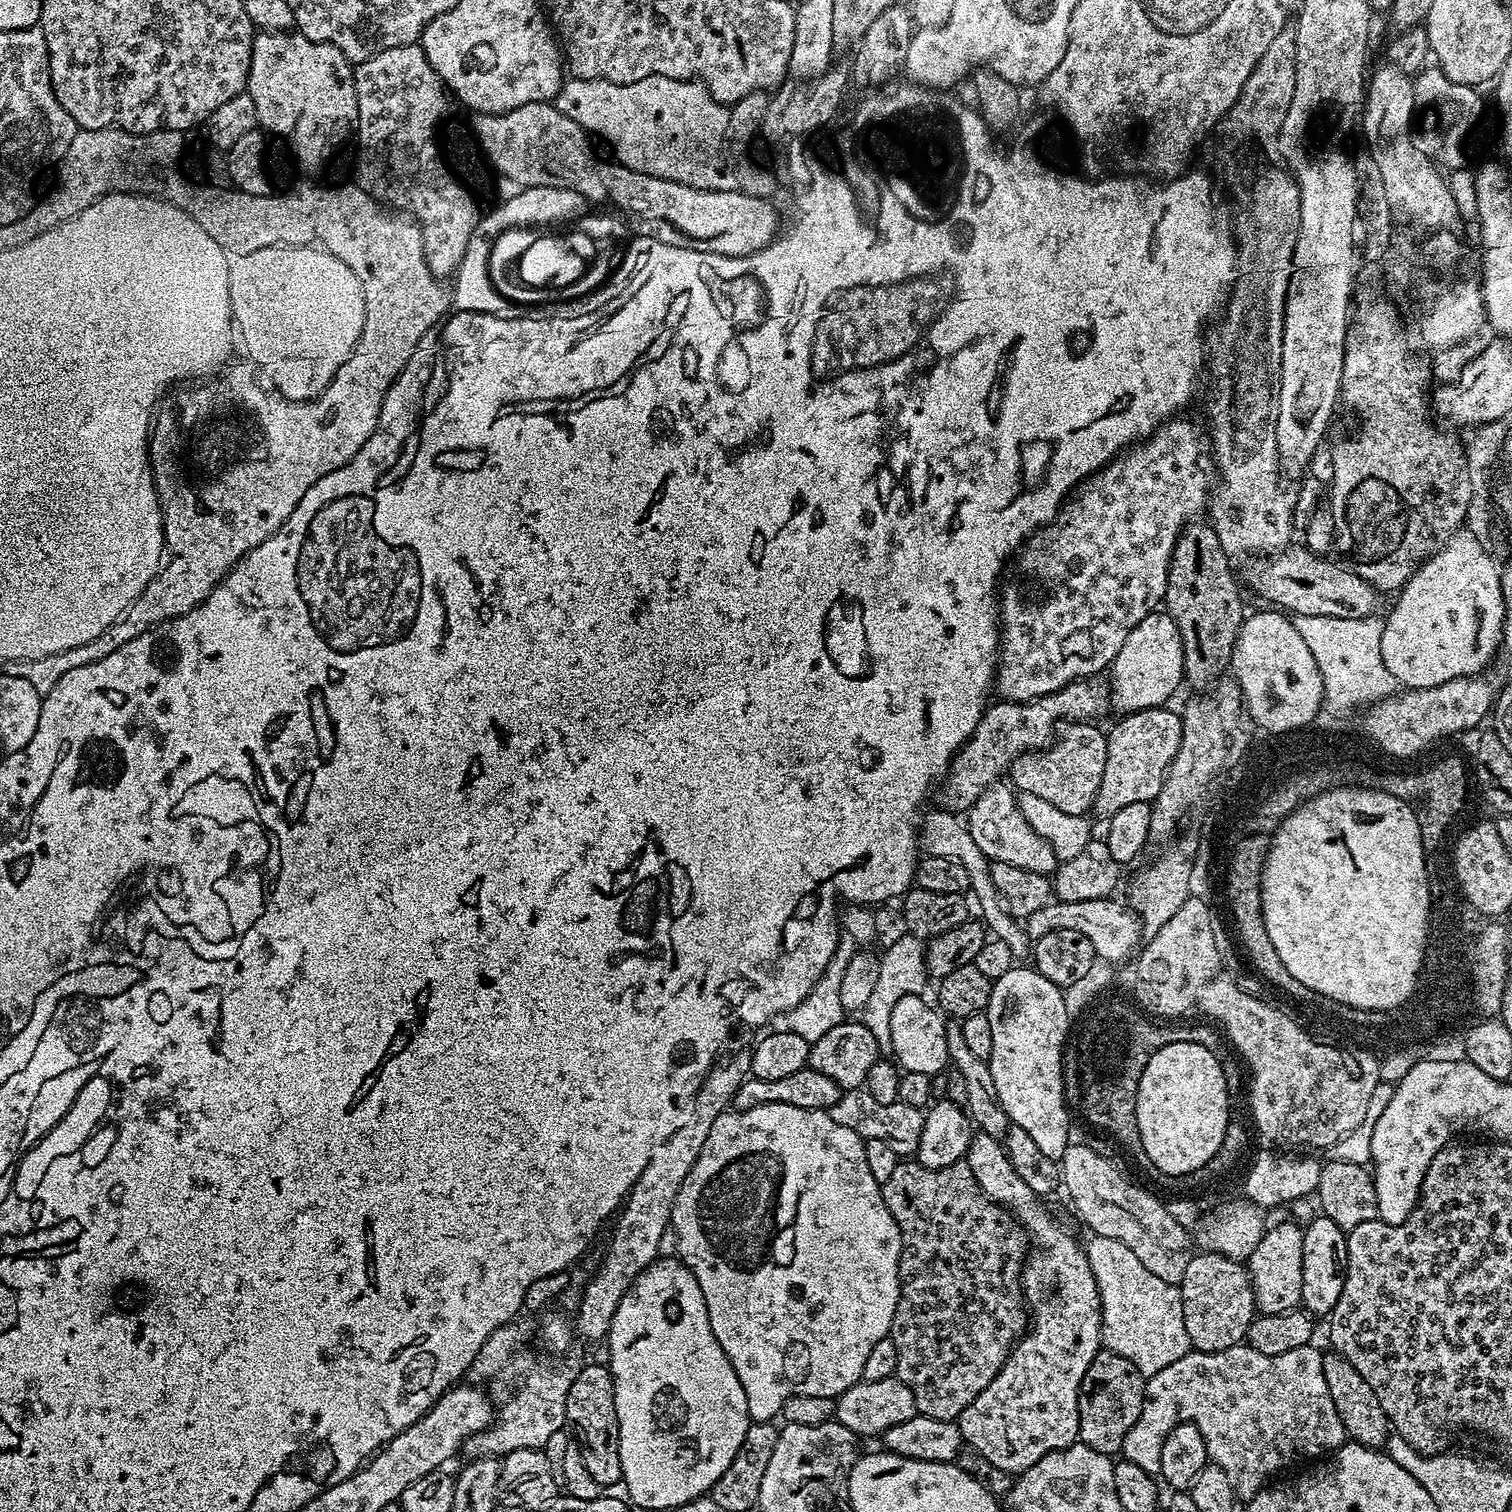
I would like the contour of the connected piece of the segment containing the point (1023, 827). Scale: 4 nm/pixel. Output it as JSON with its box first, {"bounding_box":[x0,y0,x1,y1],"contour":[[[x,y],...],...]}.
{"bounding_box":[966,780,1058,875],"contour":[[[999,780],[983,789],[977,795],[979,797],[971,806],[968,816],[966,815],[966,825],[974,842],[990,860],[1016,865],[1032,873],[1053,875],[1058,868],[1058,854],[1055,847],[1025,822],[1015,793],[1003,784],[1004,782]]]}

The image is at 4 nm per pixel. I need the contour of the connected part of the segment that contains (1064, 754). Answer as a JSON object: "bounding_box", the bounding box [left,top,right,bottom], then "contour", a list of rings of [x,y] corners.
{"bounding_box":[1010,722,1108,816],"contour":[[[1068,722],[1063,725],[1064,733],[1055,737],[1054,743],[1039,752],[1025,752],[1012,762],[1010,776],[1016,783],[1017,793],[1034,794],[1054,802],[1067,816],[1084,816],[1087,808],[1096,802],[1102,772],[1106,770],[1108,737],[1096,729],[1092,722]]]}

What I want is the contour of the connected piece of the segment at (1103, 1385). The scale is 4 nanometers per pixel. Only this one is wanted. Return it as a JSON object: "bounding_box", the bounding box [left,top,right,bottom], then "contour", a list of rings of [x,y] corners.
{"bounding_box":[1078,1351,1146,1457],"contour":[[[1100,1351],[1082,1378],[1078,1398],[1079,1443],[1098,1450],[1103,1456],[1115,1457],[1123,1449],[1134,1422],[1138,1422],[1138,1414],[1142,1414],[1145,1383],[1146,1377],[1134,1362],[1114,1352]]]}

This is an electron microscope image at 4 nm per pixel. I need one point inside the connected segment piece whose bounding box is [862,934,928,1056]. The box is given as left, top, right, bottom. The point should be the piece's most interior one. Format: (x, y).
(901, 972)

